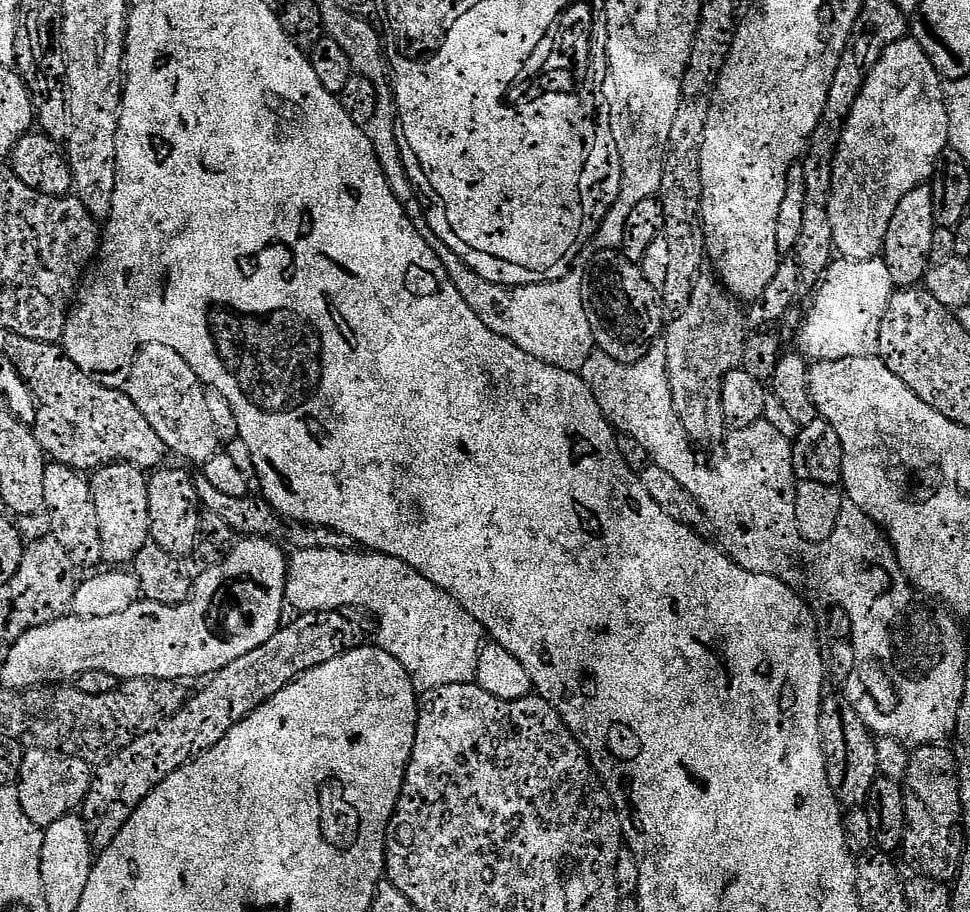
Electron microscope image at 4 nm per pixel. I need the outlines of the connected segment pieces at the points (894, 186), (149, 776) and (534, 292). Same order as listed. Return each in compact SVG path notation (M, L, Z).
M913 38L890 46L868 74L852 113L844 124L844 137L836 155L832 175L832 198L828 203L835 251L846 260L874 260L884 251L890 222L898 202L920 184L929 183L936 175L936 165L949 147L950 118L944 98L942 77L932 64L931 55Z
M301 612L295 618L293 624L285 623L276 631L274 638L267 642L260 642L258 650L244 650L233 655L228 663L216 669L216 675L207 681L208 684L196 697L185 699L184 705L170 718L166 718L158 726L154 726L149 732L143 732L137 740L130 742L115 756L105 759L94 772L92 790L86 801L87 815L90 817L90 835L92 843L96 846L107 846L115 840L122 830L122 826L136 813L137 806L150 795L174 770L178 770L184 764L190 763L206 750L218 746L238 722L242 722L258 706L262 706L278 690L282 690L290 682L298 679L303 672L314 670L314 666L322 666L325 662L331 662L335 656L346 654L350 650L361 647L360 632L356 624L351 620L351 615L339 612Z
M569 270L560 280L549 280L546 284L493 285L490 290L492 296L471 297L470 302L475 313L478 314L478 318L482 318L482 322L487 328L494 330L494 334L514 342L514 346L526 350L526 354L530 354L550 366L558 366L567 372L579 373L586 358L590 358L594 351L590 322L586 318L586 310L582 306L583 281L583 271Z

